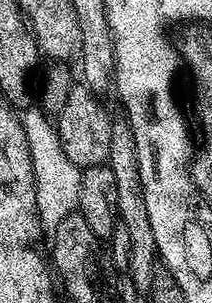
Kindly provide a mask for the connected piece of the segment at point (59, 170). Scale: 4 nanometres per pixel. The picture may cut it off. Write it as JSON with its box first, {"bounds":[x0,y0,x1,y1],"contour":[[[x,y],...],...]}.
{"bounds":[20,105,82,234],"contour":[[[40,105],[26,107],[20,119],[32,160],[33,179],[36,182],[37,218],[40,220],[42,231],[52,234],[61,220],[77,210],[82,169],[68,159],[59,141],[56,125]]]}

